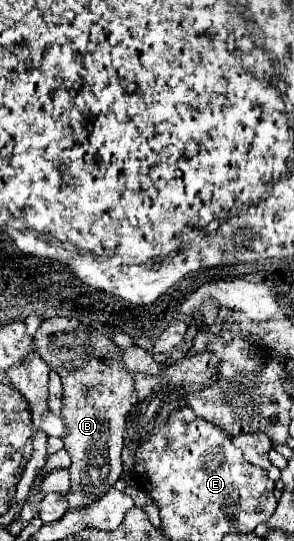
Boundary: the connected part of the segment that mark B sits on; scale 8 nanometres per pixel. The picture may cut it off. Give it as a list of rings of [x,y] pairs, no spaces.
[[[51,318],[39,326],[33,338],[39,356],[61,376],[63,382],[61,414],[67,428],[63,442],[71,456],[71,492],[63,496],[67,496],[71,508],[91,504],[99,500],[99,496],[105,496],[123,472],[121,450],[125,422],[137,402],[137,390],[133,374],[123,366],[119,346],[109,334],[111,332],[95,330],[79,320]]]

